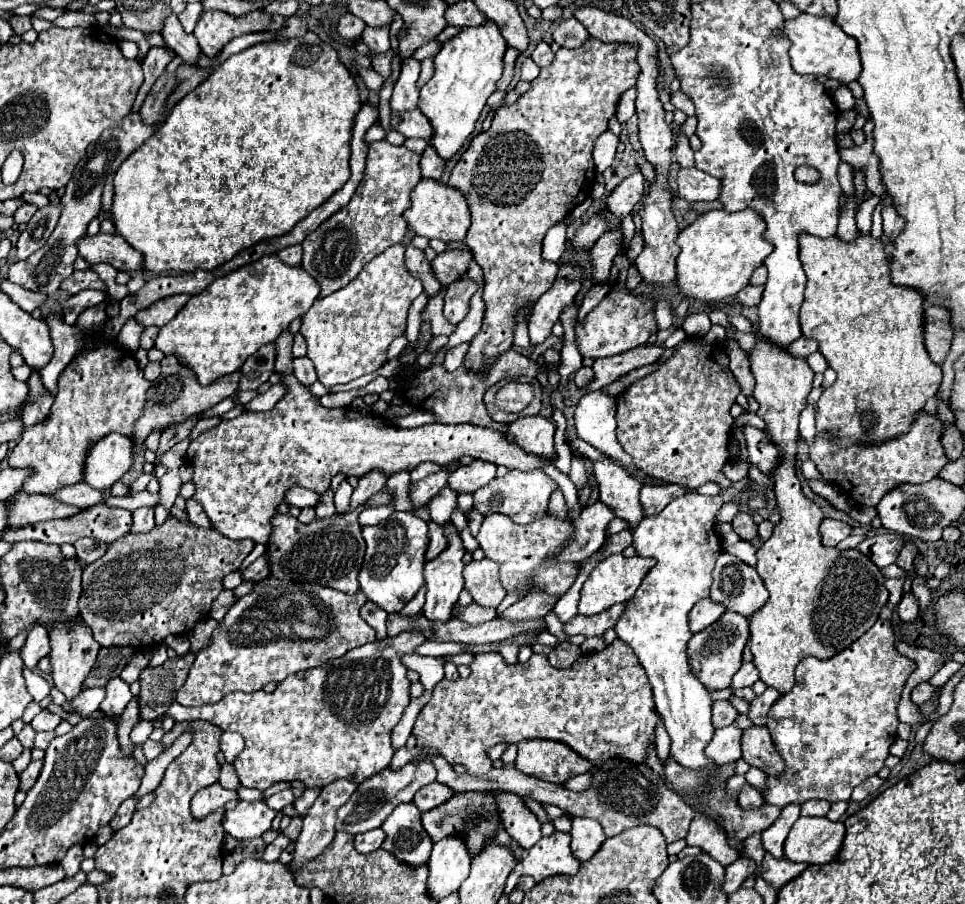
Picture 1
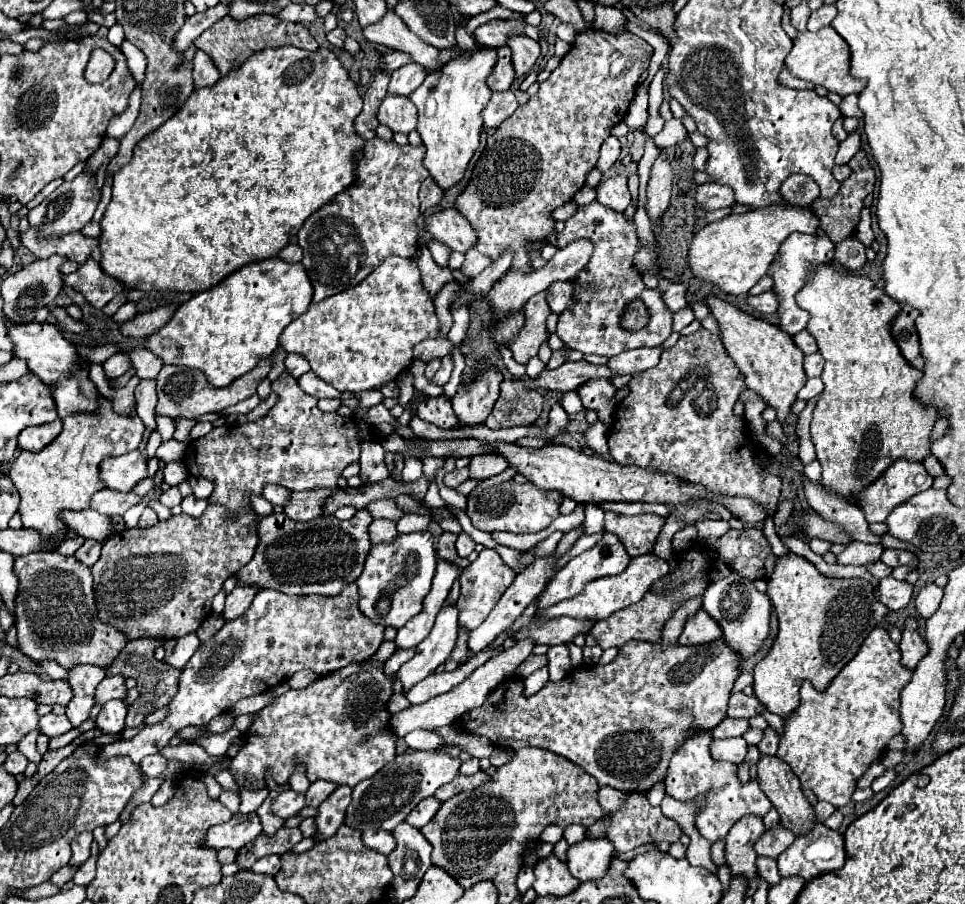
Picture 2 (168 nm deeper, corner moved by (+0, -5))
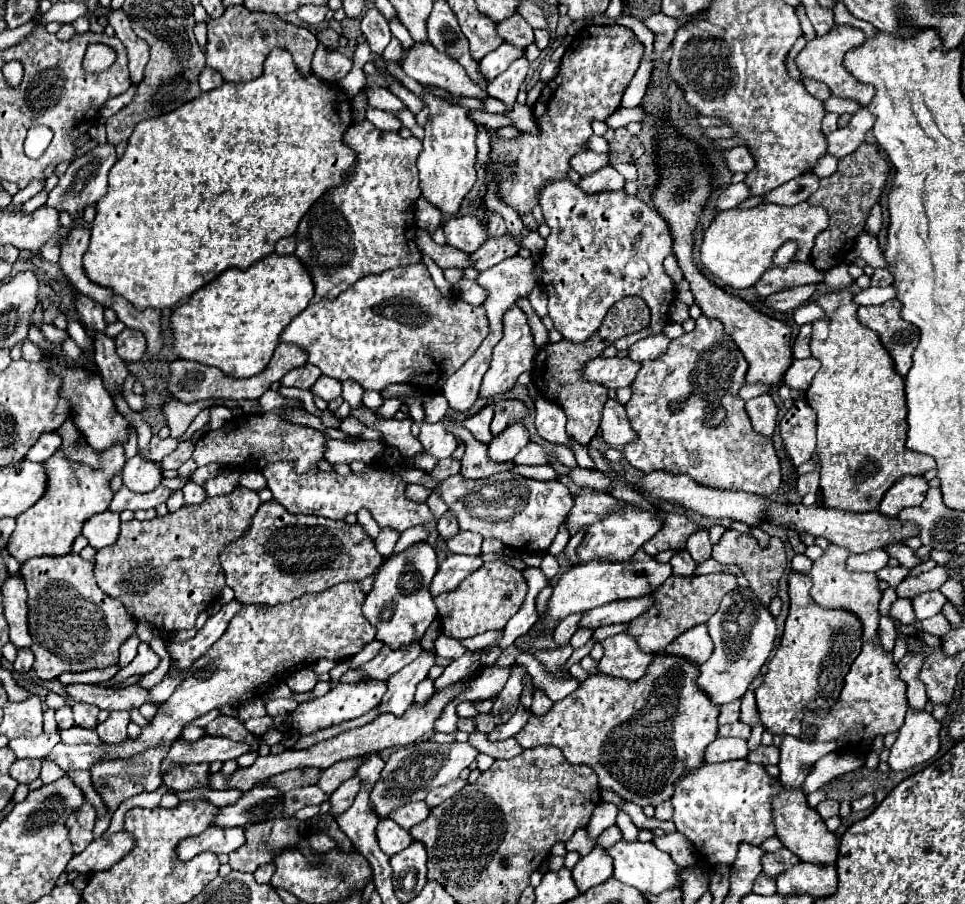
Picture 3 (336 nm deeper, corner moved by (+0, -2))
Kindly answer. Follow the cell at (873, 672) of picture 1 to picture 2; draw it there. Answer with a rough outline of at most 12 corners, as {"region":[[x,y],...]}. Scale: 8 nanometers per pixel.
{"region":[[877,627],[823,691],[801,685],[777,755],[847,805],[901,733],[913,671]]}

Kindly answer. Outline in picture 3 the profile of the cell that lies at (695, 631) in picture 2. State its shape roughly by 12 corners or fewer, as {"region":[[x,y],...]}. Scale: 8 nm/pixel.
{"region":[[707,626],[687,630],[665,650],[701,666],[711,656]]}

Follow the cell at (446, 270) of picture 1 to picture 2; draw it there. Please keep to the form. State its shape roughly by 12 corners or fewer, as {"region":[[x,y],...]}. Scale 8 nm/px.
{"region":[[477,249],[465,253],[461,271],[465,277],[479,275],[489,263],[489,257]]}

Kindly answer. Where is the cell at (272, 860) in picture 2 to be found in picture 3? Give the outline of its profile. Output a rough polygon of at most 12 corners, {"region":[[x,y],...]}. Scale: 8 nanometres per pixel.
{"region":[[275,864],[257,868],[253,876],[259,884],[269,884]]}

